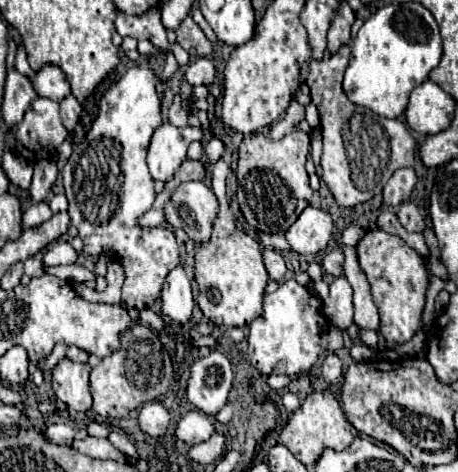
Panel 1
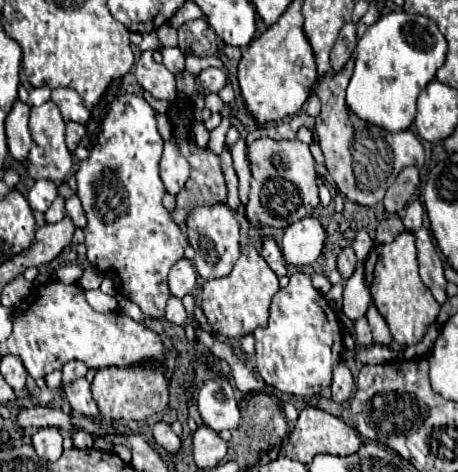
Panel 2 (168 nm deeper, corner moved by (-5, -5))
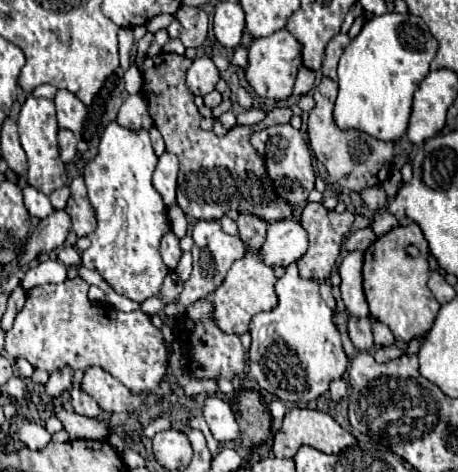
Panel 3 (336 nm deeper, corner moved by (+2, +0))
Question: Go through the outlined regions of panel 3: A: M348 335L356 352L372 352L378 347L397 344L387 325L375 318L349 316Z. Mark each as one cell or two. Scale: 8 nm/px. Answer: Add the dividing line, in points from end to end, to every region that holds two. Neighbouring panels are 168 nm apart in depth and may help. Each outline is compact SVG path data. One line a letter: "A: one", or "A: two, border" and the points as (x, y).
A: two, border (372, 318), (371, 332), (375, 347)

